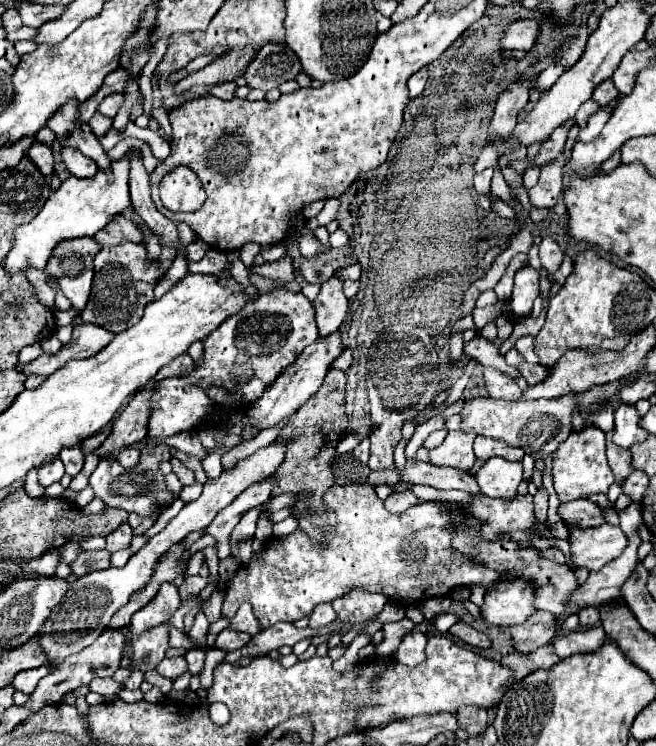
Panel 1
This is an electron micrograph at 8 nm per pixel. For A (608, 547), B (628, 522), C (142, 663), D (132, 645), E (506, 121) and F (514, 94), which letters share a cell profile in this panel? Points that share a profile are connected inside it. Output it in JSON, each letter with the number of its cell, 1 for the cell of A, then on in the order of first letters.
{"A":1,"B":2,"C":3,"D":3,"E":4,"F":4}

